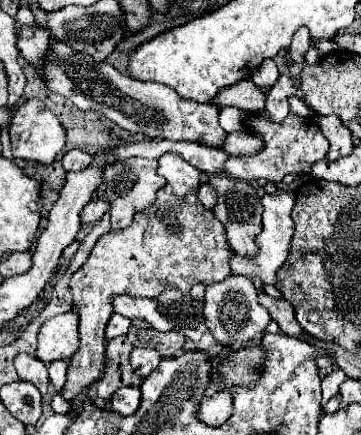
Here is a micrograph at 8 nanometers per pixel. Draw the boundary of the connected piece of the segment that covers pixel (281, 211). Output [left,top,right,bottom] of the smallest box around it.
[231,189,293,283]

